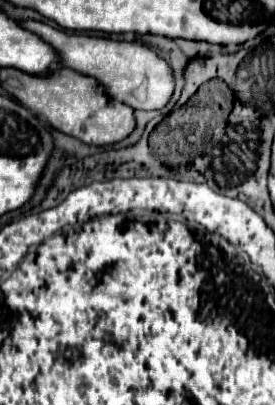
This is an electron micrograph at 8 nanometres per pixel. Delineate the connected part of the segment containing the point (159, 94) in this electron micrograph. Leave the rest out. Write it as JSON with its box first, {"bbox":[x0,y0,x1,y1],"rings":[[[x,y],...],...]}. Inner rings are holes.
{"bbox":[25,21,175,111],"rings":[[[25,21],[25,29],[37,33],[43,41],[53,45],[57,53],[63,57],[63,65],[83,73],[91,75],[97,81],[101,81],[115,101],[121,101],[133,109],[143,109],[143,111],[153,111],[153,109],[163,109],[175,89],[175,79],[173,79],[173,69],[171,65],[161,59],[151,47],[139,45],[139,43],[127,43],[127,41],[113,41],[113,39],[103,39],[103,37],[91,37],[91,35],[81,35],[81,33],[71,33],[71,31],[59,31],[51,25],[39,23],[39,21]]]}

